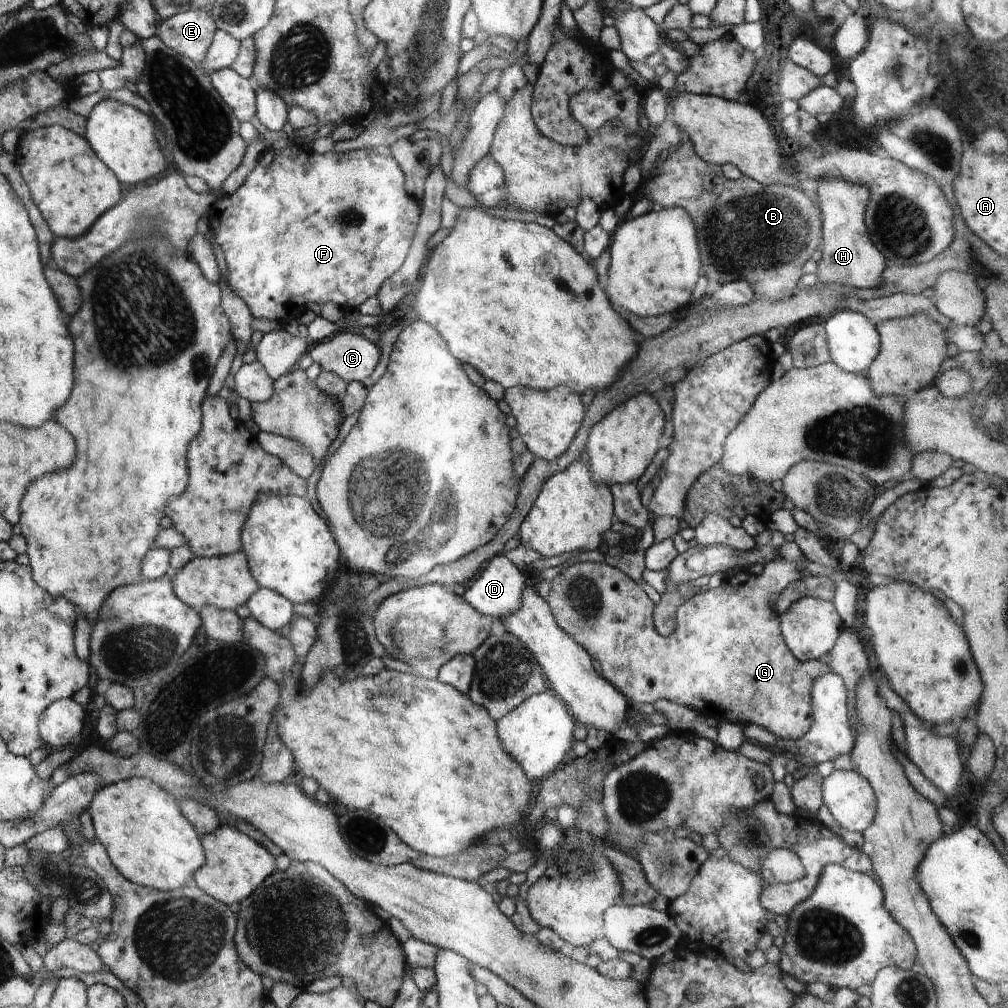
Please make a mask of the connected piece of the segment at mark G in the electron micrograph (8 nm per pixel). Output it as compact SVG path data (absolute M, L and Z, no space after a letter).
M792 537L784 541L782 546L779 546L778 552L779 557L769 560L765 565L762 574L754 575L749 573L746 569L739 570L737 573L722 580L720 586L717 586L712 590L706 590L698 595L694 595L687 601L684 601L678 608L677 628L667 637L658 634L658 631L655 629L653 623L653 608L655 607L655 604L650 600L648 594L642 589L640 584L626 573L623 573L620 569L608 565L606 562L579 562L564 569L561 574L558 574L558 576L553 578L552 588L545 601L549 604L558 626L564 630L568 636L571 636L574 642L577 642L581 647L584 647L594 660L598 660L600 670L602 670L602 676L607 681L610 681L625 696L628 700L629 706L637 706L642 703L654 703L658 699L666 699L673 703L692 707L705 716L715 714L716 716L723 718L726 721L732 721L733 723L754 723L765 730L771 731L776 737L796 741L808 732L808 729L813 723L811 711L811 688L815 678L821 677L821 674L832 670L828 665L823 664L819 660L799 661L786 646L779 627L780 614L773 609L773 600L790 583L793 581L799 581L803 578L808 561L804 556L804 553L800 550L800 547L797 545L797 542L793 540Z

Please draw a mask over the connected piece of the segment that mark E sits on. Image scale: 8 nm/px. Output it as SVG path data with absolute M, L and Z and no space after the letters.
M190 9L163 19L156 36L182 56L203 60L216 29L216 23L209 12Z

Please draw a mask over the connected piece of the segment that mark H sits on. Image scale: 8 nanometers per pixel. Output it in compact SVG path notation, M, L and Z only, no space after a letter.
M842 178L820 179L815 201L822 219L822 259L817 262L816 276L824 285L854 286L855 288L878 288L882 286L882 272L888 262L870 241L864 223L866 208L870 202L870 190L856 182Z

